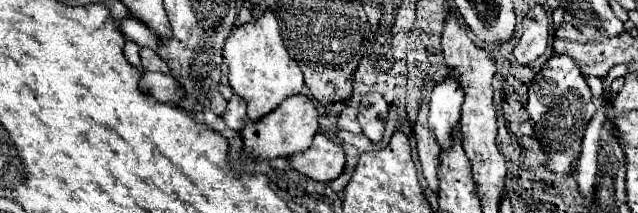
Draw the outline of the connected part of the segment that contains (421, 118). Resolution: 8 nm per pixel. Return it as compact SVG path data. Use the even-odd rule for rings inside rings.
M422 102L422 108L416 118L416 148L418 148L418 158L422 164L422 174L428 182L428 188L436 194L438 192L438 168L440 168L440 148L436 146L436 138L432 138L428 130L428 106Z

